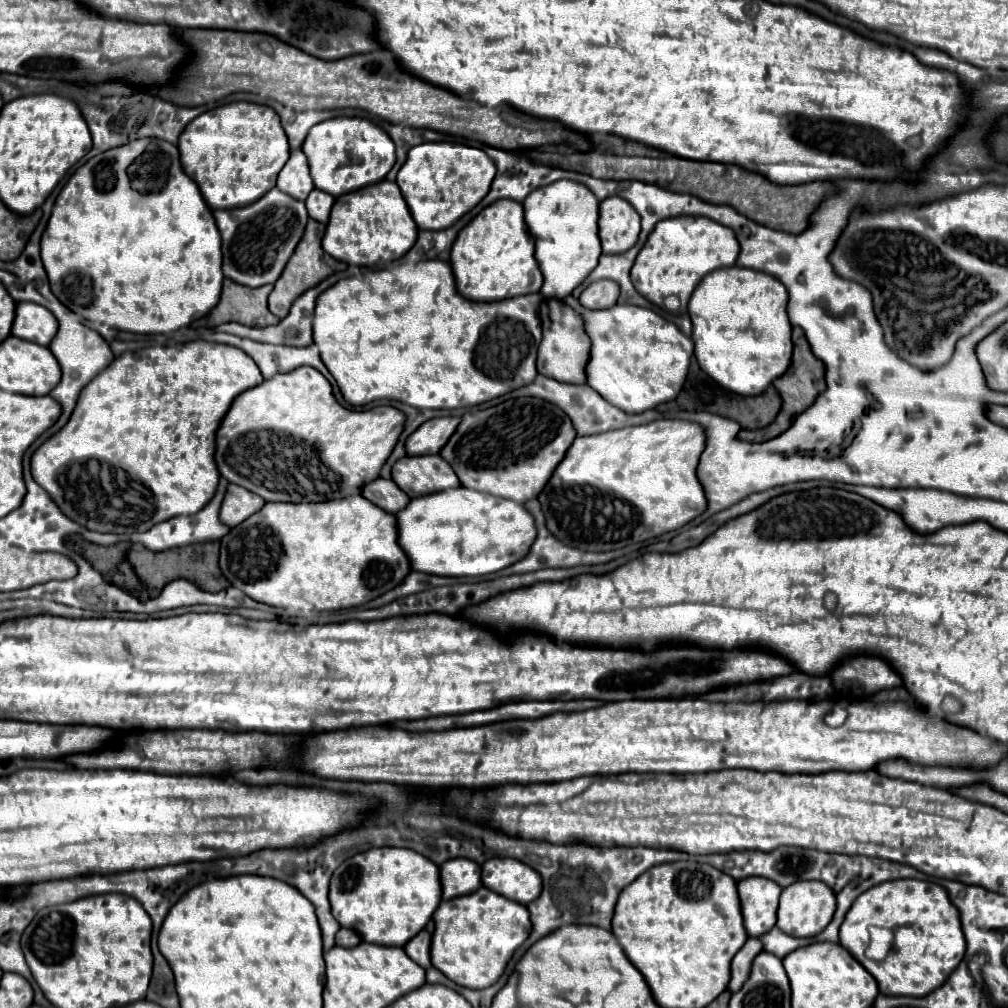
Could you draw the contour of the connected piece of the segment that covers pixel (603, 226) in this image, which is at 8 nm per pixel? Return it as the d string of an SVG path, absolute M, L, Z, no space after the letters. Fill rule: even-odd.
M609 196L599 204L599 238L603 254L627 252L635 246L639 232L639 214L623 198Z

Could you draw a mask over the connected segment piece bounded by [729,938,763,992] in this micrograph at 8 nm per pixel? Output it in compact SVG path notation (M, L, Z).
M749 938L745 942L745 946L735 954L733 958L733 966L731 966L731 982L729 982L729 990L731 992L739 992L741 984L745 984L745 980L749 978L751 972L751 964L755 960L755 956L763 950L759 938Z

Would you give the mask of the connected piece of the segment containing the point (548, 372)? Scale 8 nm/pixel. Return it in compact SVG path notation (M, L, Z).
M553 298L541 302L539 318L541 318L541 328L543 328L543 340L539 344L539 358L537 358L539 374L555 378L559 382L583 384L585 362L589 360L589 338L583 330L583 320L563 300L553 300Z

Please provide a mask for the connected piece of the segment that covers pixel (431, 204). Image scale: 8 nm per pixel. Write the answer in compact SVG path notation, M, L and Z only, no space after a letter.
M427 142L411 148L407 162L397 172L397 184L421 230L445 230L453 226L487 196L493 178L495 164L481 148L453 142Z

